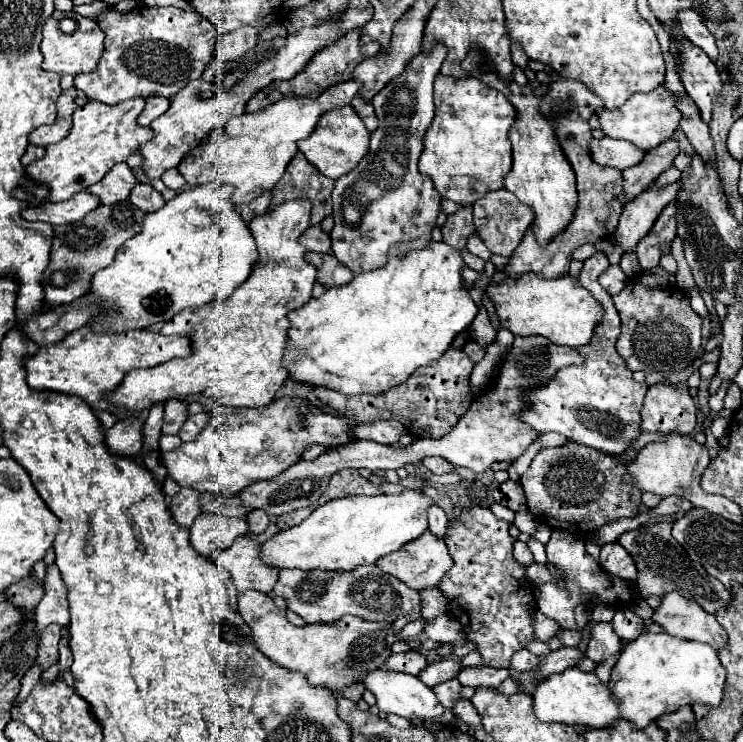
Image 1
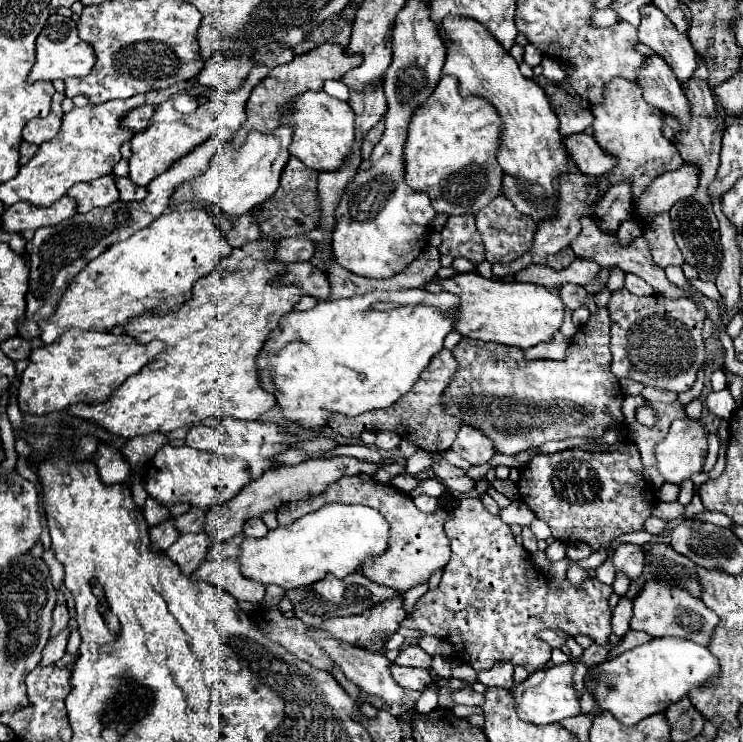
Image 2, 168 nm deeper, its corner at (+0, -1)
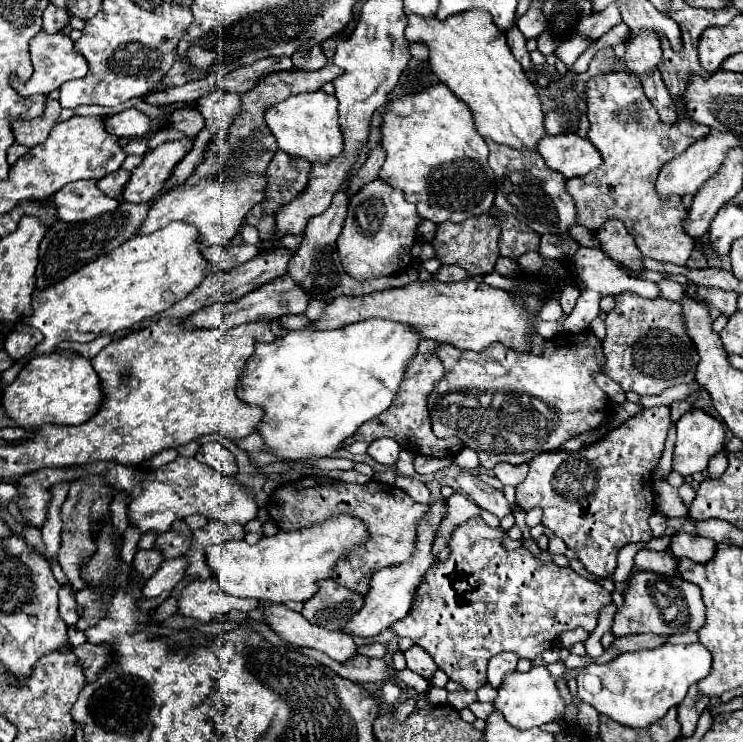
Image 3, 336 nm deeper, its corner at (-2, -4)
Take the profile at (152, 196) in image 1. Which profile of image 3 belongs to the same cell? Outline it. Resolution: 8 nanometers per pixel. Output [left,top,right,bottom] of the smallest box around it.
[98,170,130,200]

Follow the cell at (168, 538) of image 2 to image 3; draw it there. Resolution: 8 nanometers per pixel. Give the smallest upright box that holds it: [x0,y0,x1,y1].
[134,548,164,580]

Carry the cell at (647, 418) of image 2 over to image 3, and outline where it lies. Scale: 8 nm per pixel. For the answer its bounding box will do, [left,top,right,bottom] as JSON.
[516,406,670,578]

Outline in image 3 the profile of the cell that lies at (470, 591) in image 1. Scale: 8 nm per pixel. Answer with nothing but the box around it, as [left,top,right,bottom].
[392,516,612,690]

